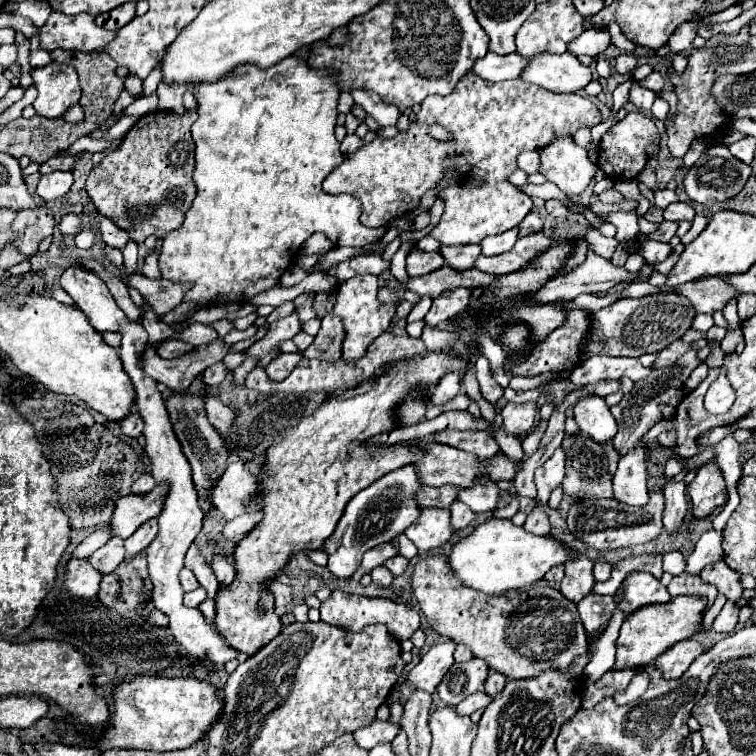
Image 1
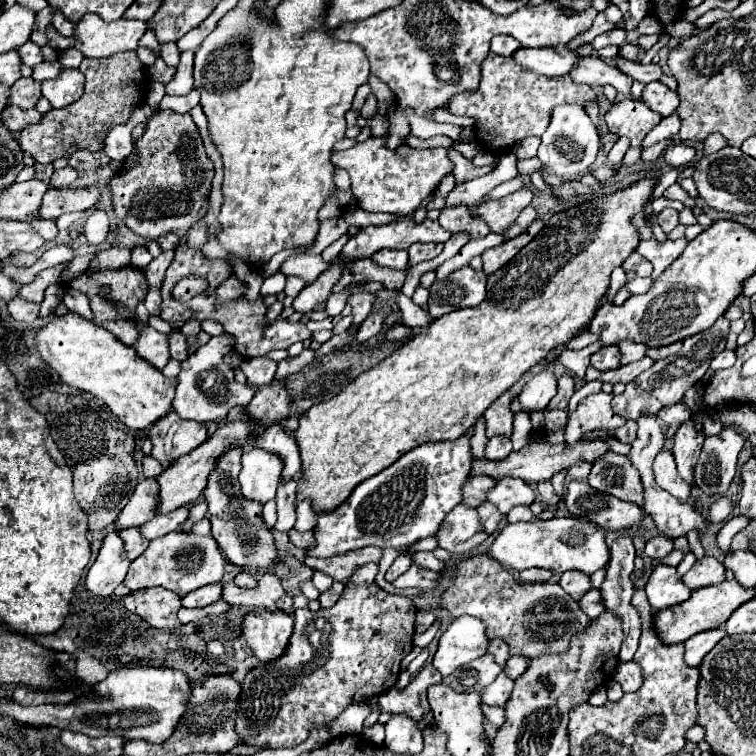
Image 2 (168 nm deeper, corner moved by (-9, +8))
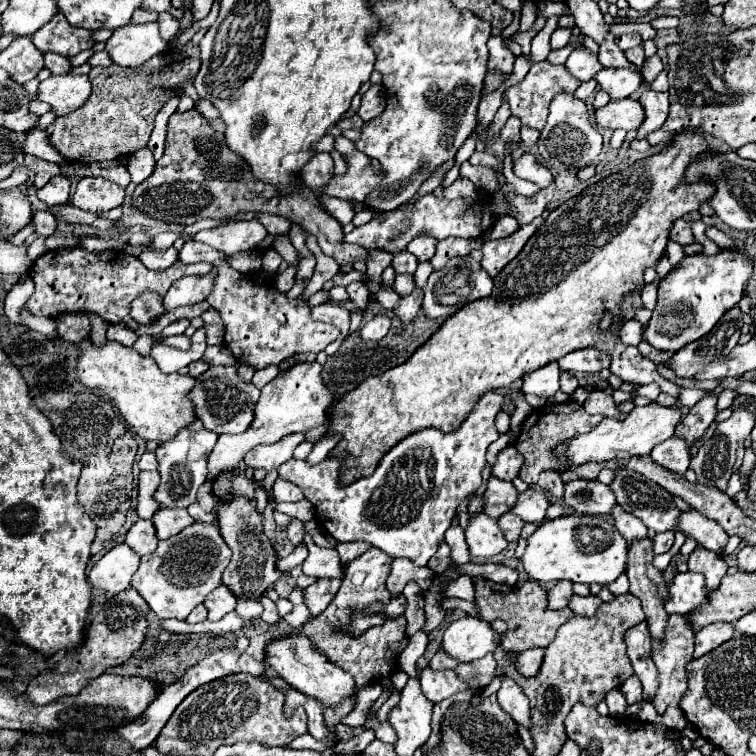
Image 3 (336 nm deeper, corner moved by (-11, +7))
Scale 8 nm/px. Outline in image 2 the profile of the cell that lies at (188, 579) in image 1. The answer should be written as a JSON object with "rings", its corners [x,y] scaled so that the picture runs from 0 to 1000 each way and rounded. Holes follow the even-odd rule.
{"rings":[[[230,702],[214,713],[198,716],[196,726],[172,745],[172,755],[164,766],[164,774],[172,782],[212,774],[235,787],[246,787],[267,774],[288,771],[296,761],[296,742],[299,739],[294,737],[288,718],[278,708],[275,710],[257,708],[257,705],[238,708],[235,702]]]}

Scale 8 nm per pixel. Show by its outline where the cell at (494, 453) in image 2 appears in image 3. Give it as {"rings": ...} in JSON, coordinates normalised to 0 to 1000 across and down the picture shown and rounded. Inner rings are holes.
{"rings":[[[672,590],[659,601],[651,627],[661,635],[680,635],[688,624],[690,614],[693,614],[693,603],[688,603],[688,598],[680,590]]]}

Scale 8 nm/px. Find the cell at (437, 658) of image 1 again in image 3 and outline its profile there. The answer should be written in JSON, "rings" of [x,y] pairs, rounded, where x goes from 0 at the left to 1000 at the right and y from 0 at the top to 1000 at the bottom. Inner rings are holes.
{"rings":[[[614,815],[590,831],[585,857],[606,876],[627,876],[653,862],[659,852],[661,841],[651,833],[648,823]]]}

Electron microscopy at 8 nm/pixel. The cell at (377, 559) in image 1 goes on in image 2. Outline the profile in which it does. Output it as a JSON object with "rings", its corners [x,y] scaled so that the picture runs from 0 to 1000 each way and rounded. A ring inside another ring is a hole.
{"rings":[[[479,724],[479,726],[474,726],[474,729],[460,729],[458,734],[439,737],[439,739],[434,739],[434,742],[405,737],[402,745],[405,745],[410,753],[415,753],[415,755],[426,755],[426,758],[442,763],[444,769],[452,769],[452,771],[455,771],[458,766],[463,766],[463,761],[466,761],[474,750],[479,750],[479,747],[484,747],[484,745],[489,745],[489,742],[492,742],[492,745],[503,745],[503,739],[505,739],[505,729],[500,729],[500,724]]]}

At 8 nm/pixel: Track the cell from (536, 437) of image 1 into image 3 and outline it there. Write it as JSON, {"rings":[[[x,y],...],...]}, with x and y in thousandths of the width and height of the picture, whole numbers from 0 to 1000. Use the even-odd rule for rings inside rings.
{"rings":[[[743,492],[741,495],[741,508],[743,508],[743,519],[759,519],[762,513],[765,513],[765,503],[762,503],[762,497],[759,495],[754,495],[754,492]]]}

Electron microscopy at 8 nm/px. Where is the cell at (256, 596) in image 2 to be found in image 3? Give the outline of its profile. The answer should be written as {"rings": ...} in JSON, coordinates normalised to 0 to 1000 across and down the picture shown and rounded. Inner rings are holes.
{"rings":[[[291,775],[272,788],[270,802],[275,807],[275,820],[286,823],[286,820],[294,820],[302,810],[312,804],[312,791],[299,775]]]}

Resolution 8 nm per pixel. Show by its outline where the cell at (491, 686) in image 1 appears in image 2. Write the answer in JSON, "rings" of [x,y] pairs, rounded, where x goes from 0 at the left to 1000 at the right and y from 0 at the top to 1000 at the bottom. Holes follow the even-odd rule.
{"rings":[[[675,869],[675,872],[669,874],[669,880],[667,880],[667,890],[669,890],[675,898],[683,898],[683,896],[688,896],[688,893],[696,888],[698,877],[701,877],[698,869]]]}

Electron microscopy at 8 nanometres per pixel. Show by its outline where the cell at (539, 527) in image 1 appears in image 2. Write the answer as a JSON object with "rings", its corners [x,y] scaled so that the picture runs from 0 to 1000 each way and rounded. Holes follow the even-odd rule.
{"rings":[[[728,636],[712,639],[712,652],[714,652],[714,657],[717,657],[717,663],[720,663],[722,668],[735,668],[735,665],[741,663],[741,660],[735,657],[735,652],[733,652],[733,647],[730,647]]]}

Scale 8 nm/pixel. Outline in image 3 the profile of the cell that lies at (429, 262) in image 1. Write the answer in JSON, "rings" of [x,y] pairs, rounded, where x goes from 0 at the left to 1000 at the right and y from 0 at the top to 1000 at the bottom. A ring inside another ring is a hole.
{"rings":[[[558,312],[558,315],[550,315],[540,323],[540,333],[548,336],[553,341],[553,347],[561,347],[561,344],[569,344],[577,333],[577,323],[579,317],[571,315],[571,312]]]}

